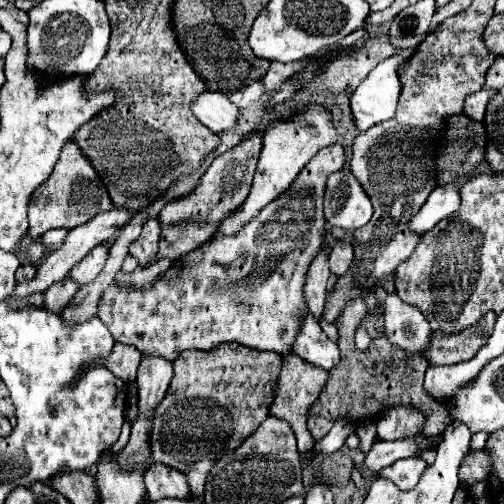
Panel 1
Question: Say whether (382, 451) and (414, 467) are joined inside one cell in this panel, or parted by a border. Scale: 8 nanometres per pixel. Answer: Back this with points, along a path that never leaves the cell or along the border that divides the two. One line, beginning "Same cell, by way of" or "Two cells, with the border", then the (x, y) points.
Two cells, with the border (378, 475), (382, 471), (382, 468), (390, 466), (390, 464), (393, 464), (394, 462), (396, 462), (396, 460), (411, 457), (419, 457)

